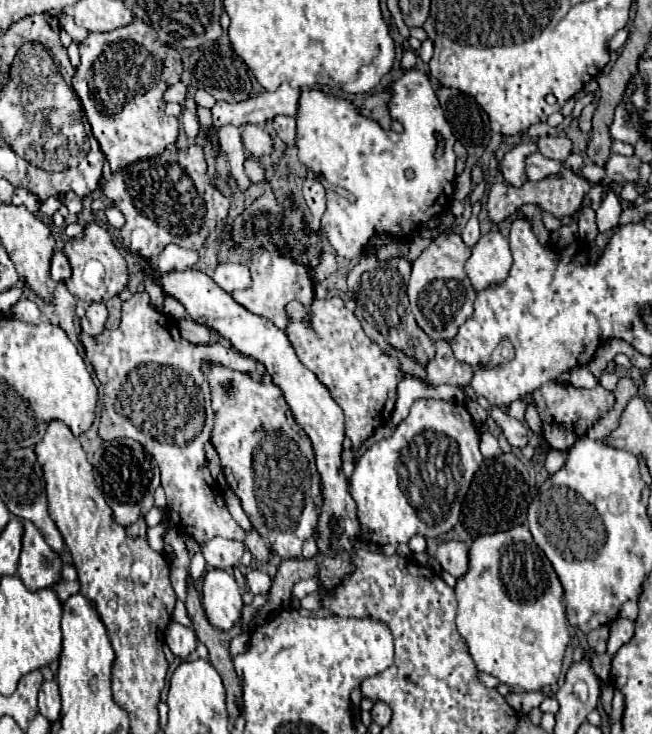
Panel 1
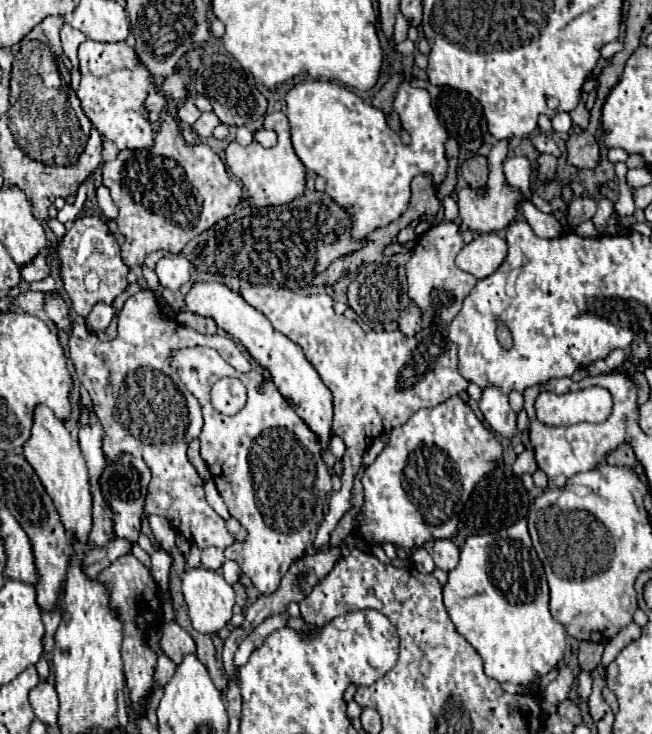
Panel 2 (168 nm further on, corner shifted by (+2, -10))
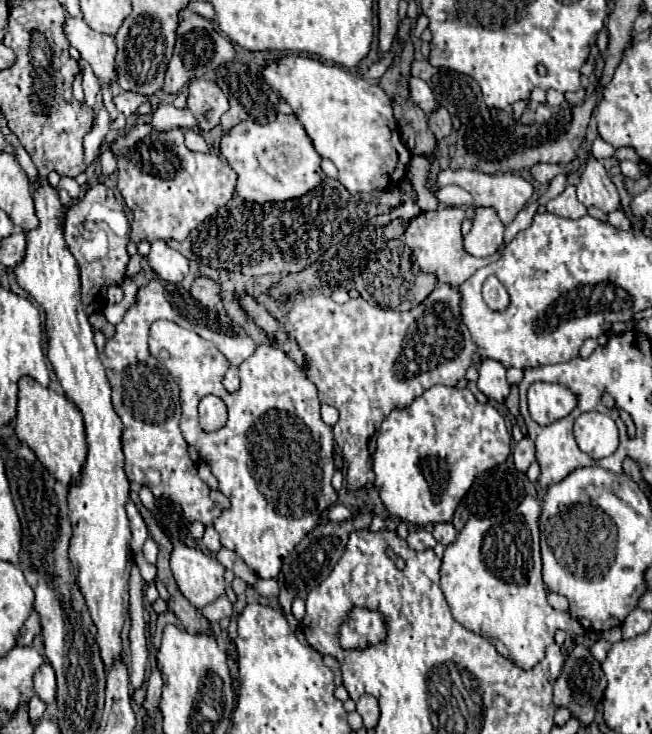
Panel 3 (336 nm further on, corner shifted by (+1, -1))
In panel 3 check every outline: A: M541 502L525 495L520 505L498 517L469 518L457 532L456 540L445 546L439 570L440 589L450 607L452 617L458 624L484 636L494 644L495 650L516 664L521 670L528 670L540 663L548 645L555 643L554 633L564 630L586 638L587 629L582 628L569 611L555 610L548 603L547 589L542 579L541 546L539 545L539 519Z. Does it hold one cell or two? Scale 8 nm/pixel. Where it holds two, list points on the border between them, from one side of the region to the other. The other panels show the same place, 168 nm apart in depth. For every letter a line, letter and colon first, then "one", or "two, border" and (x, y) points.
A: one

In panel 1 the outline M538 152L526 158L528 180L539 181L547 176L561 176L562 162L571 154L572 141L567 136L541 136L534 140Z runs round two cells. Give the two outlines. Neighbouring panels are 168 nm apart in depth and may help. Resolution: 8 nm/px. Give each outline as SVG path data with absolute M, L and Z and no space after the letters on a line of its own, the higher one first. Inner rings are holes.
M541 136L534 140L537 144L538 153L548 157L549 159L555 159L559 162L564 162L569 154L571 154L572 141L567 136Z
M532 153L526 158L526 172L528 180L539 181L547 176L561 176L562 162L555 159L549 159L541 153Z

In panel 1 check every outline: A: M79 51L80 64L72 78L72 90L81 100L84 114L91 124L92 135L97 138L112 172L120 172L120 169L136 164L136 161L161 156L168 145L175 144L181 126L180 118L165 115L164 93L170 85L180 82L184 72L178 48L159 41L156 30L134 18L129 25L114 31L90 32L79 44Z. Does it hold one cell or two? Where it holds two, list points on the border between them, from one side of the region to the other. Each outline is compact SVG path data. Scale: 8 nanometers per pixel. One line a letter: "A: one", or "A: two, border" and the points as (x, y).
A: one

